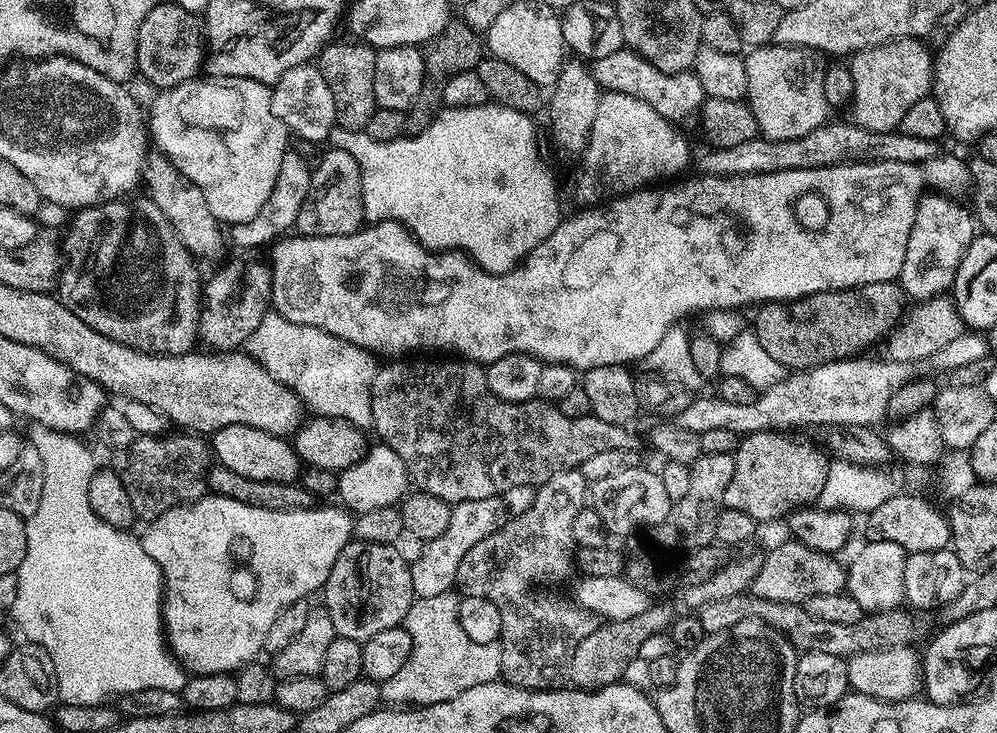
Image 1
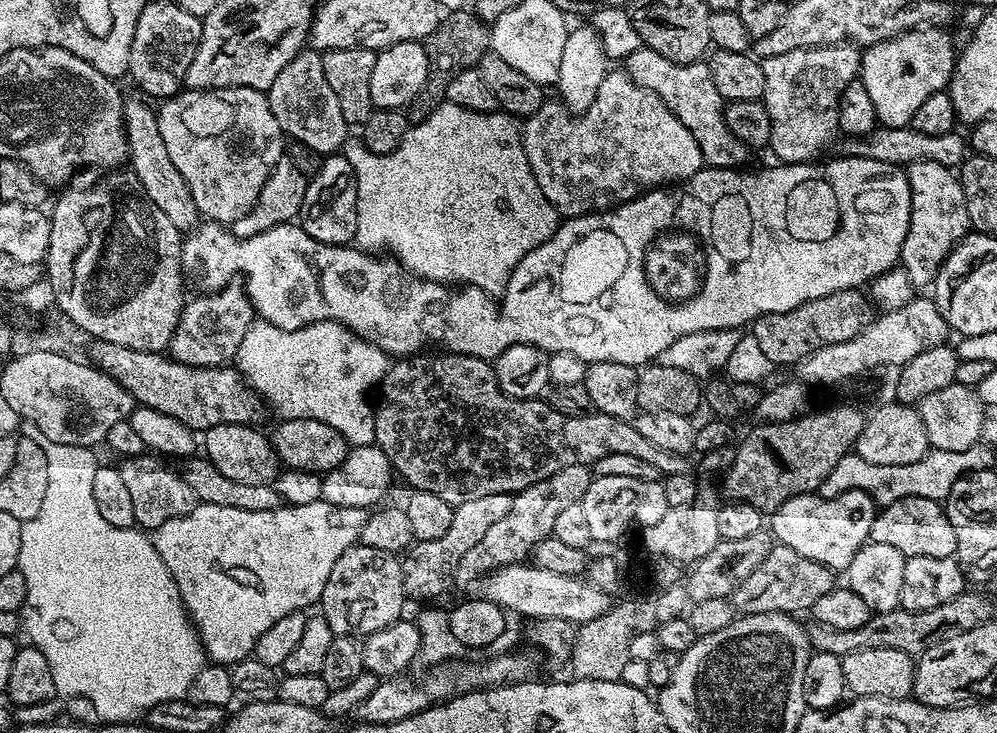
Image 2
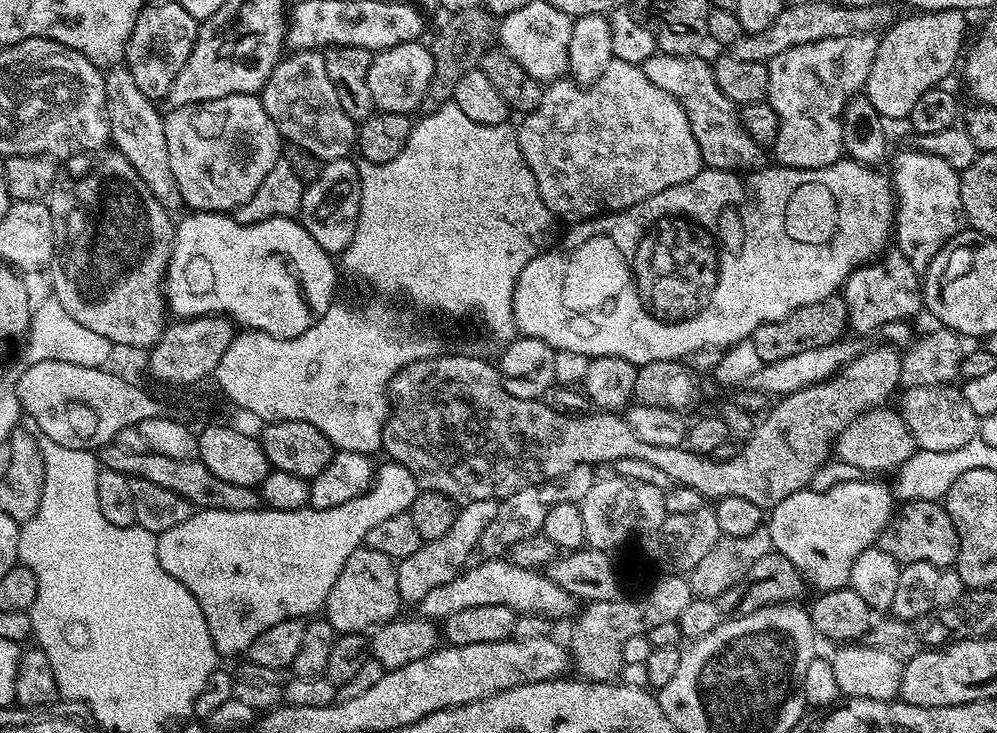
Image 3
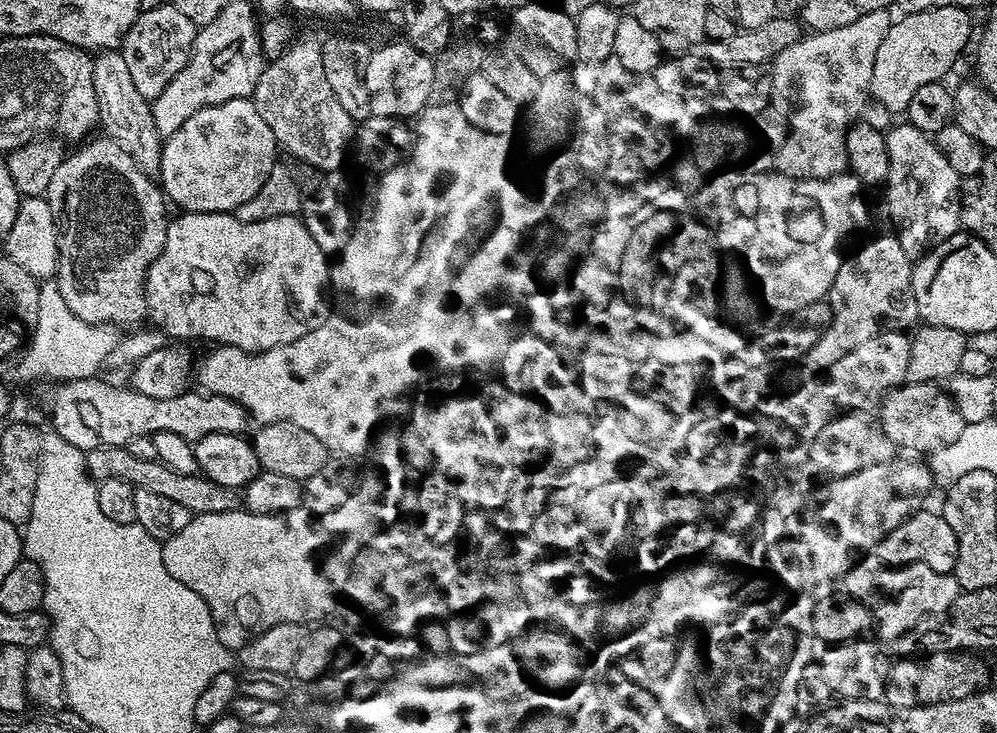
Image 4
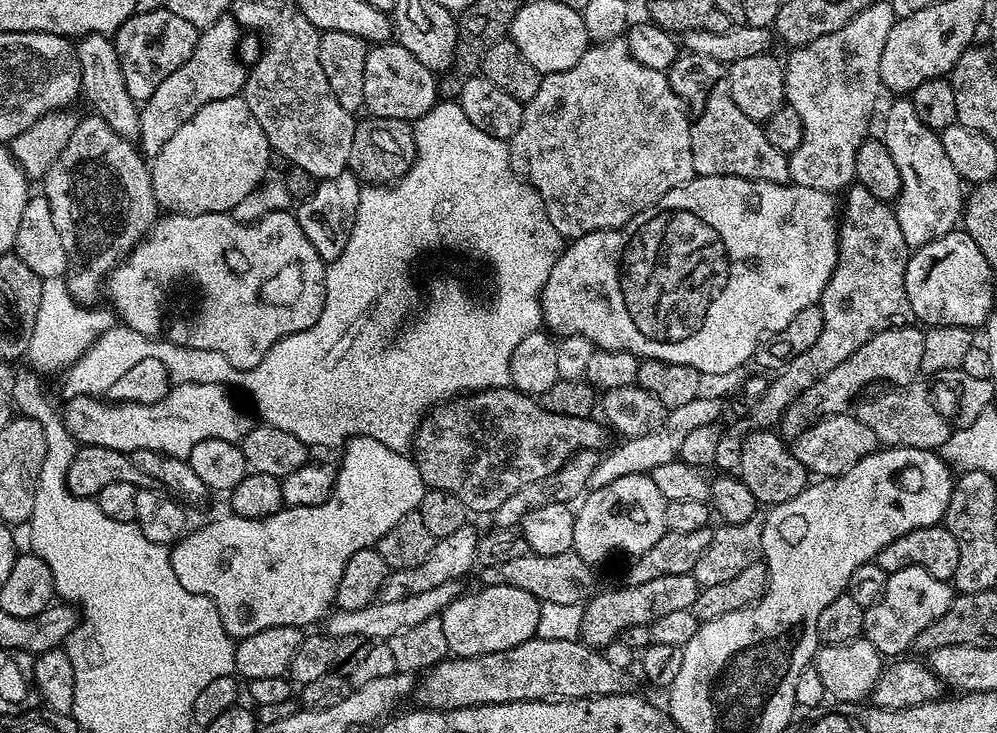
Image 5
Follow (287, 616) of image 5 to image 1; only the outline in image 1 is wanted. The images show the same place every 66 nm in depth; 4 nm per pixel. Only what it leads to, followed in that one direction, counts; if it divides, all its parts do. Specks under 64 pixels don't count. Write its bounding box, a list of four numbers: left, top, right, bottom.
[142,494,354,676]

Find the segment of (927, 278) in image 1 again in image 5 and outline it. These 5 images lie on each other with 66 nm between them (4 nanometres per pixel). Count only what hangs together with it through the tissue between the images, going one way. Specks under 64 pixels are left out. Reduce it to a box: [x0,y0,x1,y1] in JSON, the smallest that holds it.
[882,99,966,250]

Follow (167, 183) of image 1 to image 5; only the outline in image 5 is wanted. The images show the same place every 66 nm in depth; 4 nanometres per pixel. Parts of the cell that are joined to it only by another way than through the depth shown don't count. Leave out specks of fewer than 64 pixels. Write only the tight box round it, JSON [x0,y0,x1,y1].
[75,34,140,137]

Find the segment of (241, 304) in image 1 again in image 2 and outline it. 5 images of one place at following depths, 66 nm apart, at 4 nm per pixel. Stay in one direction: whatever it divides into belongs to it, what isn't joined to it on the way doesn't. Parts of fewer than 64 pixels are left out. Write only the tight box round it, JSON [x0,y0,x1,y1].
[167,282,254,368]

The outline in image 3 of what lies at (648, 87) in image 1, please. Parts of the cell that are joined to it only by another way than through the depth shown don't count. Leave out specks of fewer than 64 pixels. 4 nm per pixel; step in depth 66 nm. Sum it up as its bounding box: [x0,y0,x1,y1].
[642,51,765,172]

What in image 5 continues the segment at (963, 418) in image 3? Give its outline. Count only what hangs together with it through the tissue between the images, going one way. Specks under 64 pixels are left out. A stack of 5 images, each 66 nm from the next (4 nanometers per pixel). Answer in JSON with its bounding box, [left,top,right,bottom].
[854,386,950,450]

